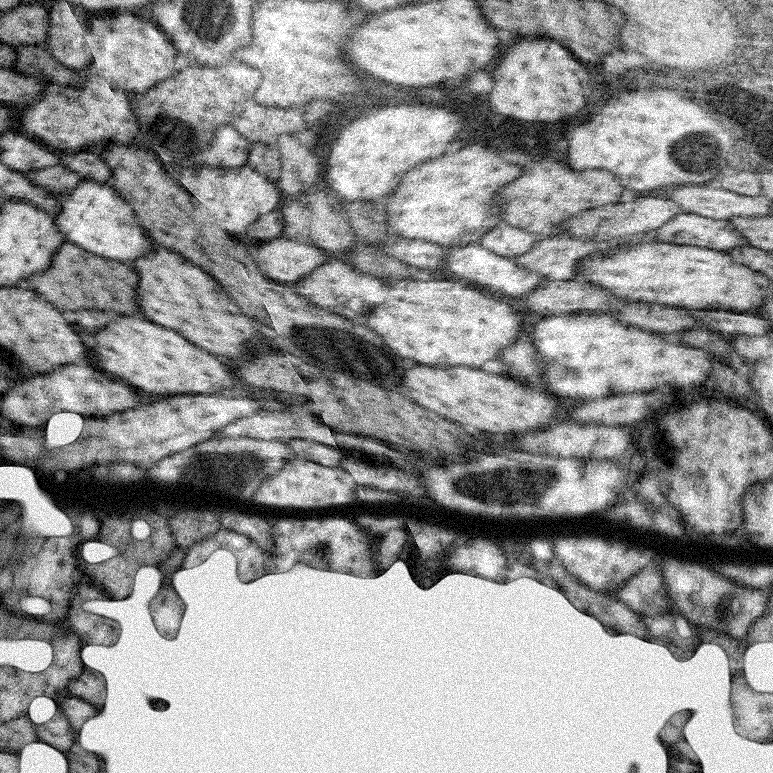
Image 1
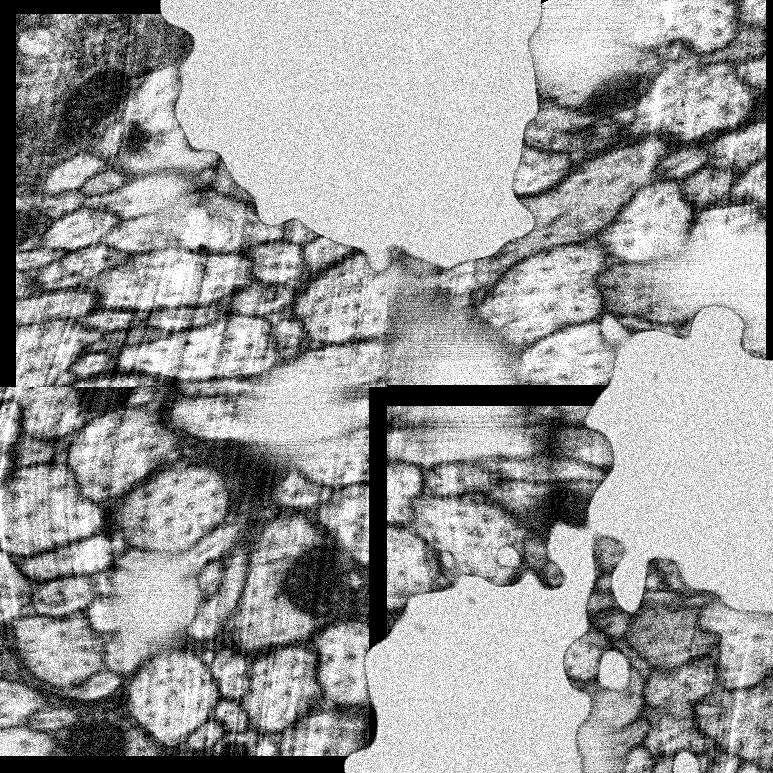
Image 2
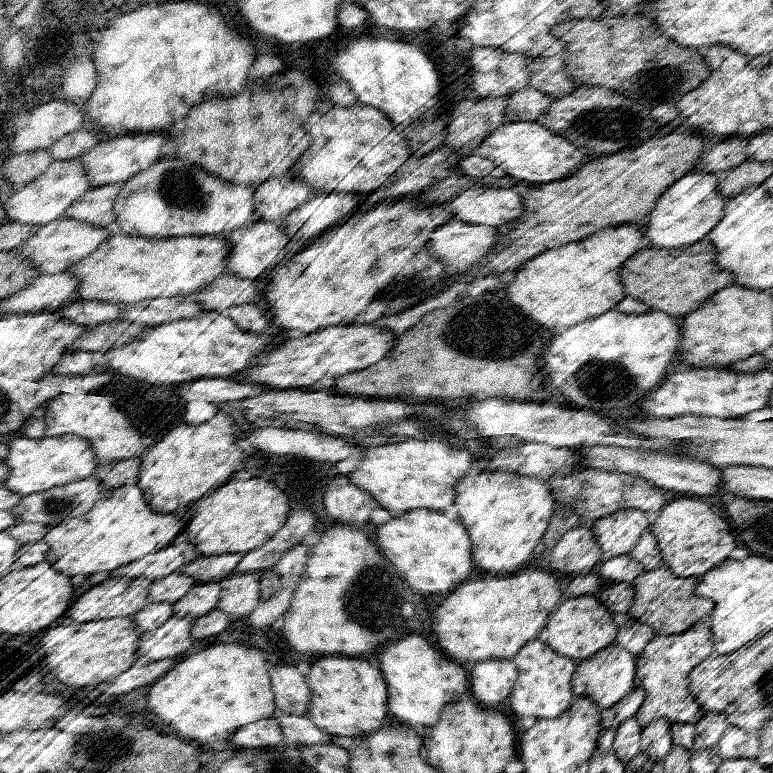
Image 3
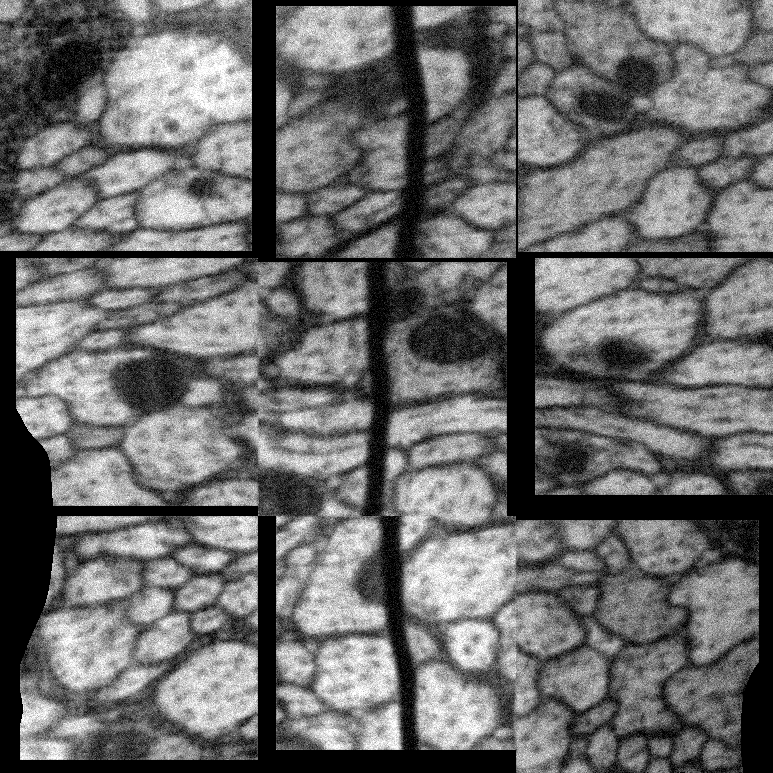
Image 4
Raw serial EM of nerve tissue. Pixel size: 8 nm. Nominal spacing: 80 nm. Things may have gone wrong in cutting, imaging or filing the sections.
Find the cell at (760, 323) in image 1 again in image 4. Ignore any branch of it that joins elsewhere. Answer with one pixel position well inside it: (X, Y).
(112, 300)

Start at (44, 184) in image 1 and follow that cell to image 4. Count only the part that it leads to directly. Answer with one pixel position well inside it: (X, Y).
(716, 176)

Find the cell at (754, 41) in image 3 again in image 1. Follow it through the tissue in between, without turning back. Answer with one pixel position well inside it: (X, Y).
(122, 52)

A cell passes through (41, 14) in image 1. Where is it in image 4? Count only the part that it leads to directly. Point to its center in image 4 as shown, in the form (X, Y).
(772, 12)

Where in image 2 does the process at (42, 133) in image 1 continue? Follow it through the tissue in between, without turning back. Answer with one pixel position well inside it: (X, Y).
(683, 98)

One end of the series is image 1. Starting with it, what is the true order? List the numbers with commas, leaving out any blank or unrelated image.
1, 2, 4, 3

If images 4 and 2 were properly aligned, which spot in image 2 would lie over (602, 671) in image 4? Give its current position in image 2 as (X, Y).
(641, 689)

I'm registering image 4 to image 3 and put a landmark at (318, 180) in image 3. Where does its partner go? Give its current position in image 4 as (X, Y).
(386, 177)

